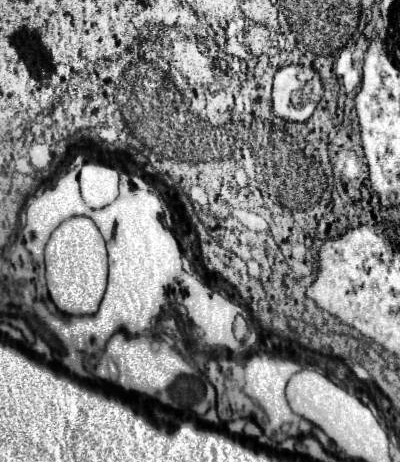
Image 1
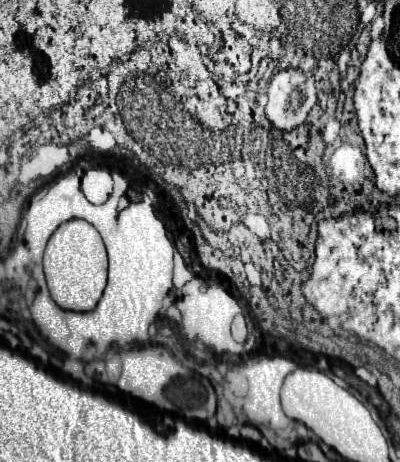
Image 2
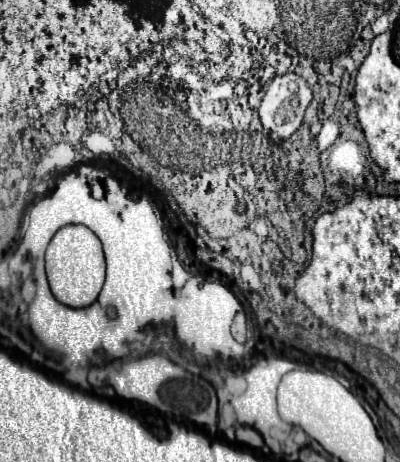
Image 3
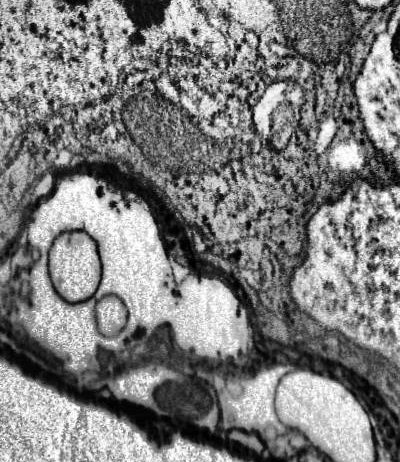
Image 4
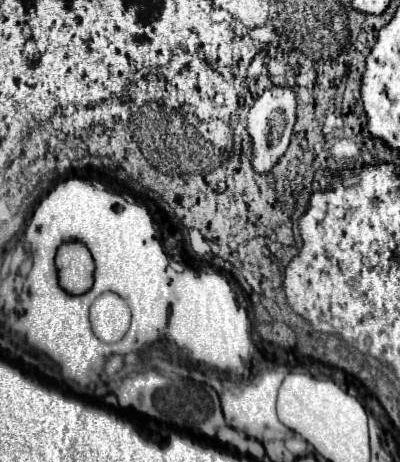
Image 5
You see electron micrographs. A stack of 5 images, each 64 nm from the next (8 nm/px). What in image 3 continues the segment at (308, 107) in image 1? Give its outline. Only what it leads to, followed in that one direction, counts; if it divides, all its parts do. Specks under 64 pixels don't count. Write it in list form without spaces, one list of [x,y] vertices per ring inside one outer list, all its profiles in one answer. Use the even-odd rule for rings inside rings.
[[[296,74],[276,76],[258,108],[260,122],[268,132],[286,140],[302,124],[302,116],[310,100],[312,90],[304,78]]]

